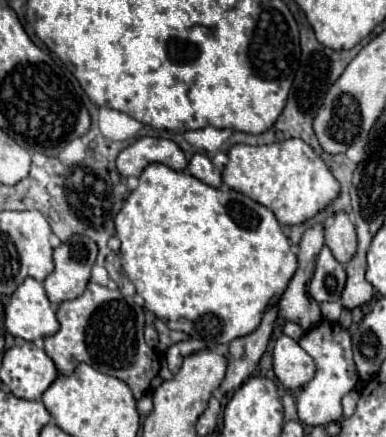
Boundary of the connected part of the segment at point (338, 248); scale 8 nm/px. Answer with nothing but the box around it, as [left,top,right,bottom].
[324,213,356,263]

